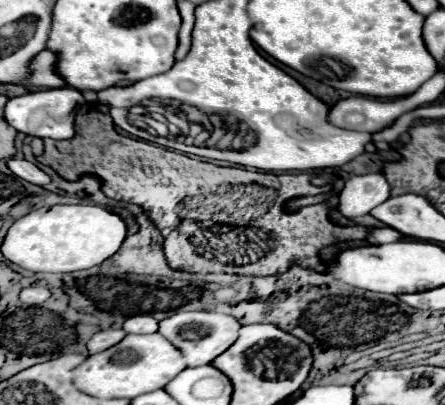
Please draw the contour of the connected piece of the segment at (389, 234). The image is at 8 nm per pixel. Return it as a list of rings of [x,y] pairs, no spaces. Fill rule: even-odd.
[[[389,226],[369,228],[369,234],[367,234],[369,244],[391,244],[391,242],[399,242],[399,240],[405,240],[405,236]]]

